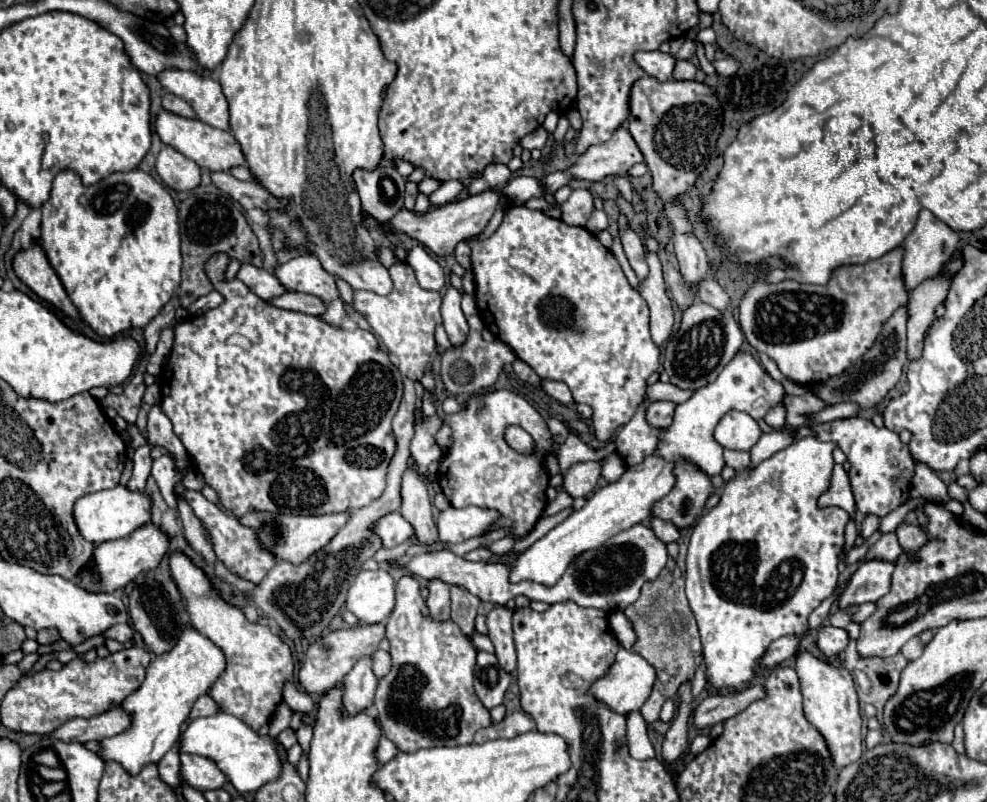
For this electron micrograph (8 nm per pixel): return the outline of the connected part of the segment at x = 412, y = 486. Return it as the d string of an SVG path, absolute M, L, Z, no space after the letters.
M415 466L407 468L403 474L401 488L401 516L413 526L415 536L421 544L435 544L439 540L433 516L431 516L431 500L427 492L427 478L417 474Z

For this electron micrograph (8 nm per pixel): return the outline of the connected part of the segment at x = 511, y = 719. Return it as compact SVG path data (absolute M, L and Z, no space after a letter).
M513 712L509 716L505 716L499 724L493 724L489 728L483 728L475 734L475 744L483 744L487 740L499 740L499 738L515 738L519 734L525 734L529 730L535 730L535 722L533 718L529 718L529 714L525 712Z

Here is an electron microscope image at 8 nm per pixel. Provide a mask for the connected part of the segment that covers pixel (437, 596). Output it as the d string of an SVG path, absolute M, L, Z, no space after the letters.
M429 582L429 596L425 600L429 614L437 622L449 620L449 584Z

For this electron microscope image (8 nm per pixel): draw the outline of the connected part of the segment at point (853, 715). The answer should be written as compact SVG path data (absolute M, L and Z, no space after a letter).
M807 652L797 658L797 676L803 692L805 718L825 738L825 744L833 758L833 766L843 768L857 762L863 754L863 740L861 740L861 714L853 676L845 668L829 666L827 662L821 662L821 658L813 658Z

